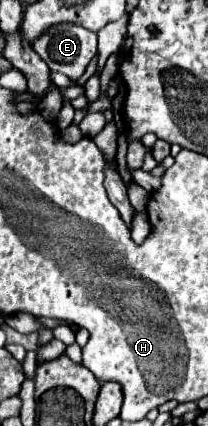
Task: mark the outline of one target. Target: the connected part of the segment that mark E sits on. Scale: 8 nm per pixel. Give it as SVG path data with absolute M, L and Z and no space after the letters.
M58 23L34 39L32 47L50 71L78 79L96 55L96 35L76 23Z

